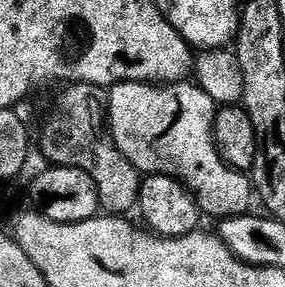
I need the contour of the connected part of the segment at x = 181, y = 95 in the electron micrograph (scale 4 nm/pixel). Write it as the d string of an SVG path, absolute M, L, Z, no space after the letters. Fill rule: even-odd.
M125 82L112 86L105 107L112 142L140 174L171 176L181 181L199 203L199 211L204 217L226 218L241 216L252 211L252 181L244 173L230 168L219 157L219 151L215 148L213 126L217 105L213 102L213 98L209 98L209 94L205 94L205 90L201 90L191 82L168 86Z

